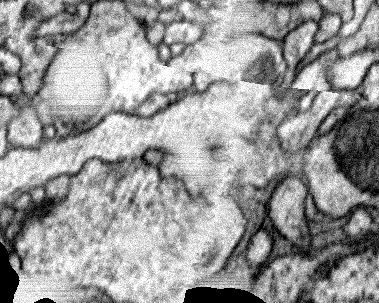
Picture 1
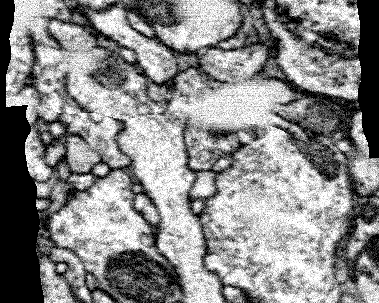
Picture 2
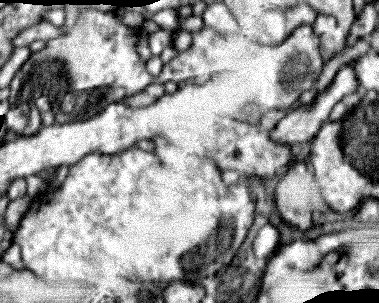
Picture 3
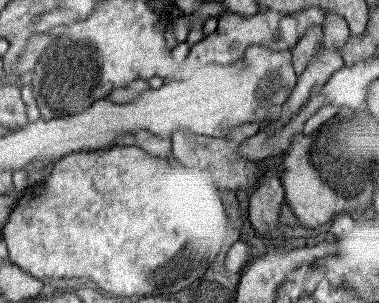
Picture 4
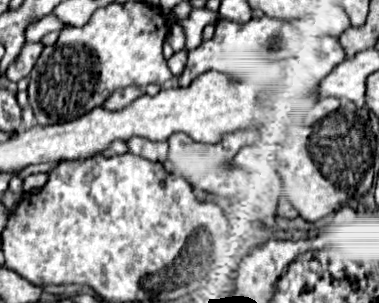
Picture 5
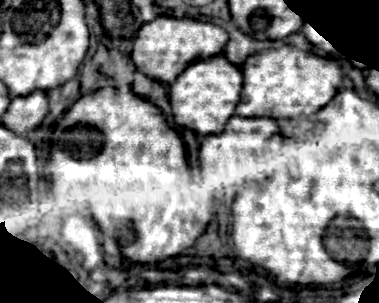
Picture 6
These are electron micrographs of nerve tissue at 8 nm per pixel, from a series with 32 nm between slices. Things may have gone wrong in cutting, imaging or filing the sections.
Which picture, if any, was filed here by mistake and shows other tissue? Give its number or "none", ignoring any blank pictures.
6

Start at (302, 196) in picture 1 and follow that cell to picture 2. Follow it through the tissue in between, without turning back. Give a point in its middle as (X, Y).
(230, 65)

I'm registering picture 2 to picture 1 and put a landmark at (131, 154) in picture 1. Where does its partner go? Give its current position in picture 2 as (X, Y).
(197, 224)

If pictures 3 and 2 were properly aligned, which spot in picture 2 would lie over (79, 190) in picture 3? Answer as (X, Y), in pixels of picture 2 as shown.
(245, 275)

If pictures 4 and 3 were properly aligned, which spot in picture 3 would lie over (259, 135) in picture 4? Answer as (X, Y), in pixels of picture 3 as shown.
(285, 120)

